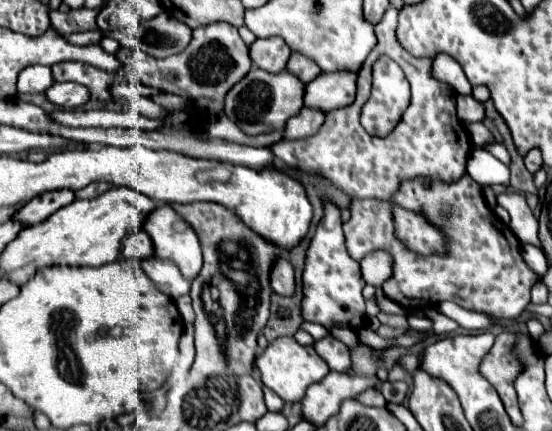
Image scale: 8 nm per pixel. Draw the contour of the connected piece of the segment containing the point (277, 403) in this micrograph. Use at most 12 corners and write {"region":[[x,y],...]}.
{"region":[[264,389],[268,411],[282,411],[284,401],[272,393]]}

